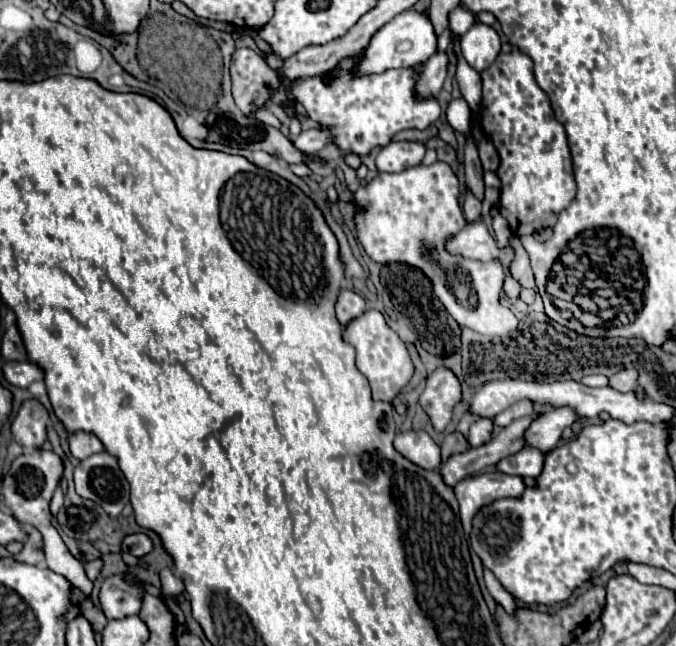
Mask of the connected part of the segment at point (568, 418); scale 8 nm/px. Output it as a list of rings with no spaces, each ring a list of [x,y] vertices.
[[[551,408],[541,418],[537,418],[525,432],[525,440],[529,446],[539,448],[541,452],[553,450],[565,428],[573,426],[573,422],[579,420],[579,414],[573,408]]]

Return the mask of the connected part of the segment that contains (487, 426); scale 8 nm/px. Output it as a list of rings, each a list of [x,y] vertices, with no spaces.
[[[479,418],[471,424],[471,432],[469,432],[469,442],[473,448],[485,444],[491,440],[493,434],[493,422],[489,418]]]

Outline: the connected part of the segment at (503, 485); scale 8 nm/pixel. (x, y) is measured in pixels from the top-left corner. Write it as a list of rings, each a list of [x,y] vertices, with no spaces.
[[[487,472],[479,476],[471,476],[461,480],[455,486],[455,494],[461,508],[461,523],[465,534],[471,532],[471,520],[479,508],[493,504],[499,498],[515,498],[521,496],[525,490],[523,478],[509,476],[503,472]]]

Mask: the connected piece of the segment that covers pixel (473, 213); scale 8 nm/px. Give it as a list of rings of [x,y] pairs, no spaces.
[[[467,192],[467,196],[465,196],[463,212],[465,212],[465,218],[467,218],[469,224],[475,222],[475,220],[479,218],[479,214],[481,214],[481,202],[479,202],[471,192]]]

